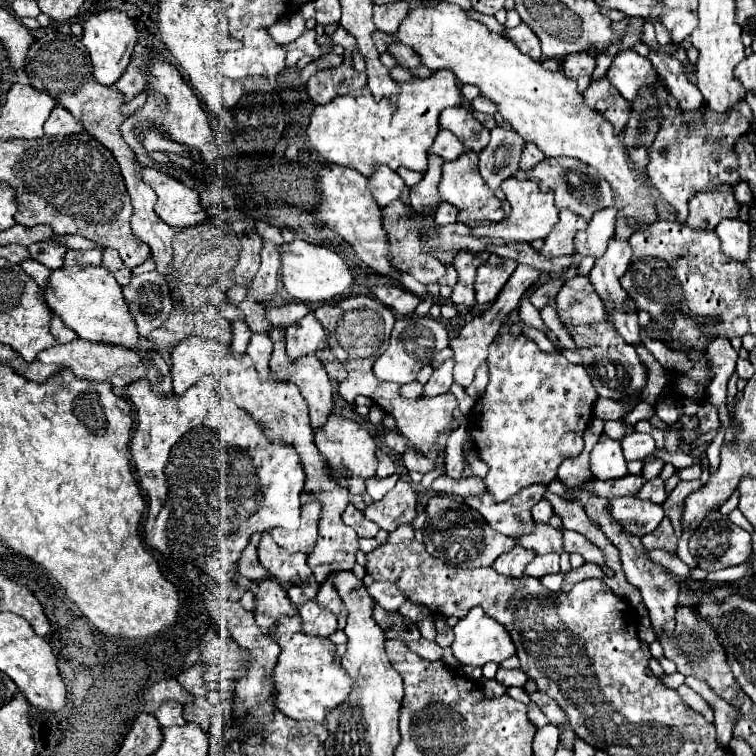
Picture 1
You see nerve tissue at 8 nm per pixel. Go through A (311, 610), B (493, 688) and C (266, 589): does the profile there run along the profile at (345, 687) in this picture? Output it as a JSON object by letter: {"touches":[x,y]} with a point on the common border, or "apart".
{"A":{"touches":[309,634]},"B":"apart","C":{"touches":[280,620]}}

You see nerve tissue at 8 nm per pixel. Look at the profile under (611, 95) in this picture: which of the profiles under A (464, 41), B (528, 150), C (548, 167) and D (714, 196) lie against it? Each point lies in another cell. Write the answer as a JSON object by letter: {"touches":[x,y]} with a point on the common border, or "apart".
{"A":{"touches":[602,114]},"B":"apart","C":"apart","D":"apart"}

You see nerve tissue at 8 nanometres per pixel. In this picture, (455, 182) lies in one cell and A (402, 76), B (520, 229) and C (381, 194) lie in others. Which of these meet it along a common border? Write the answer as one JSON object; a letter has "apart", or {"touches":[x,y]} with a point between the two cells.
{"A":"apart","B":{"touches":[498,222]},"C":"apart"}

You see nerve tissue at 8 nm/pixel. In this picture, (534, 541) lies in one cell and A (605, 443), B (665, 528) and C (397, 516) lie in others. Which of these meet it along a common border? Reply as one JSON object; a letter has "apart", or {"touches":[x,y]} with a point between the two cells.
{"A":"apart","B":"apart","C":"apart"}

